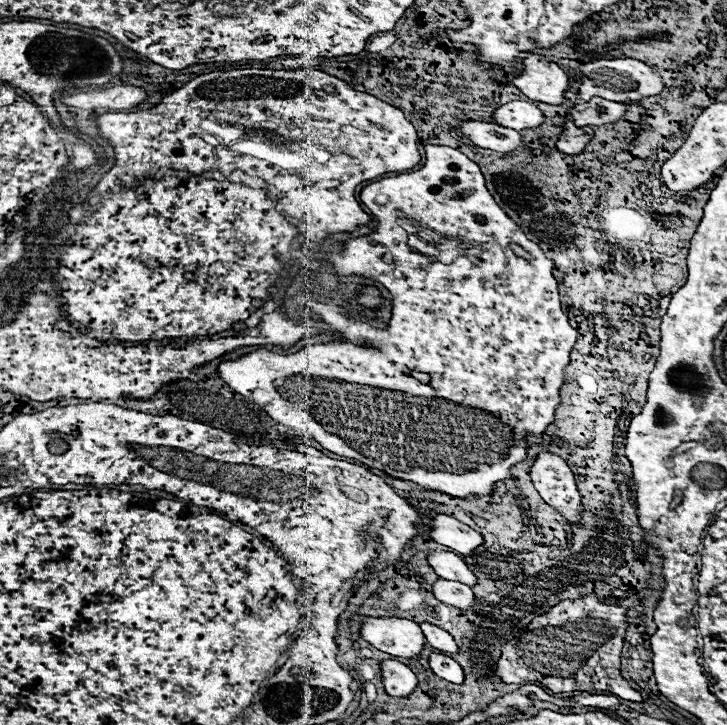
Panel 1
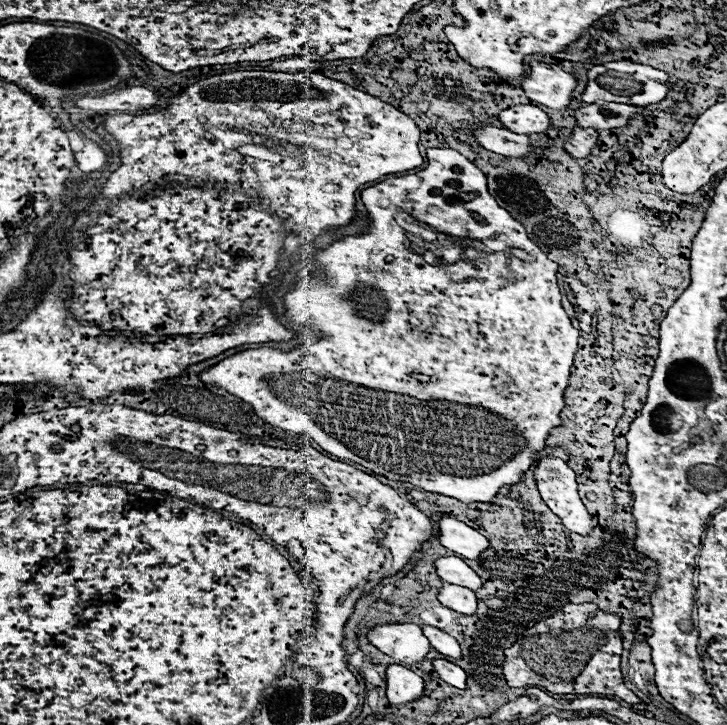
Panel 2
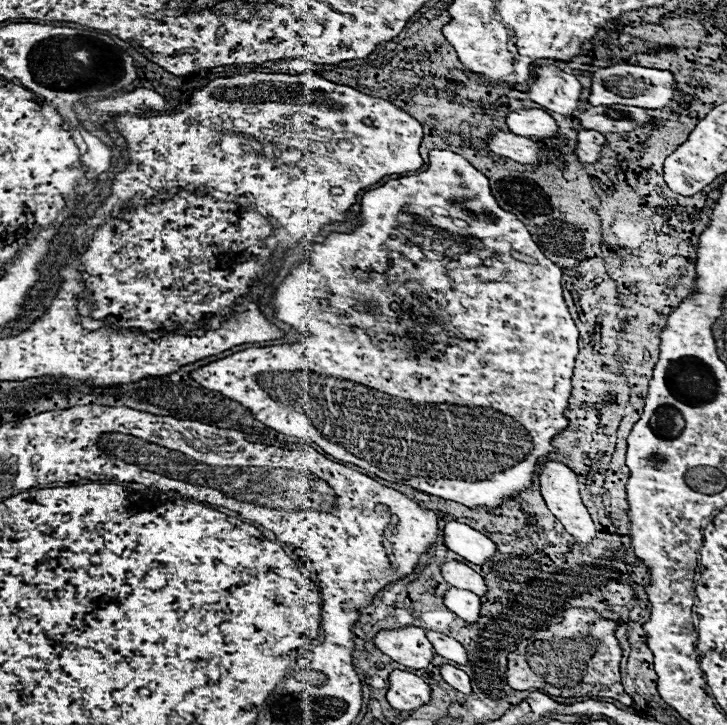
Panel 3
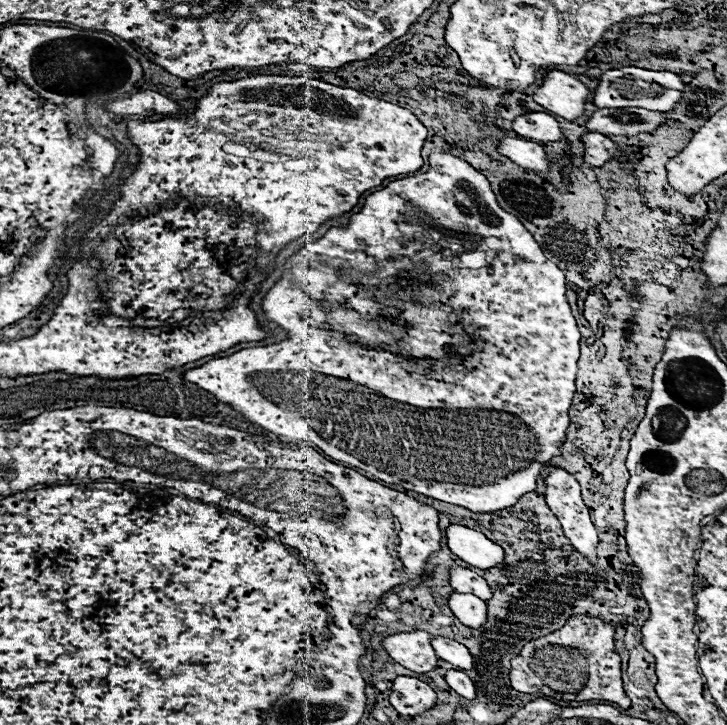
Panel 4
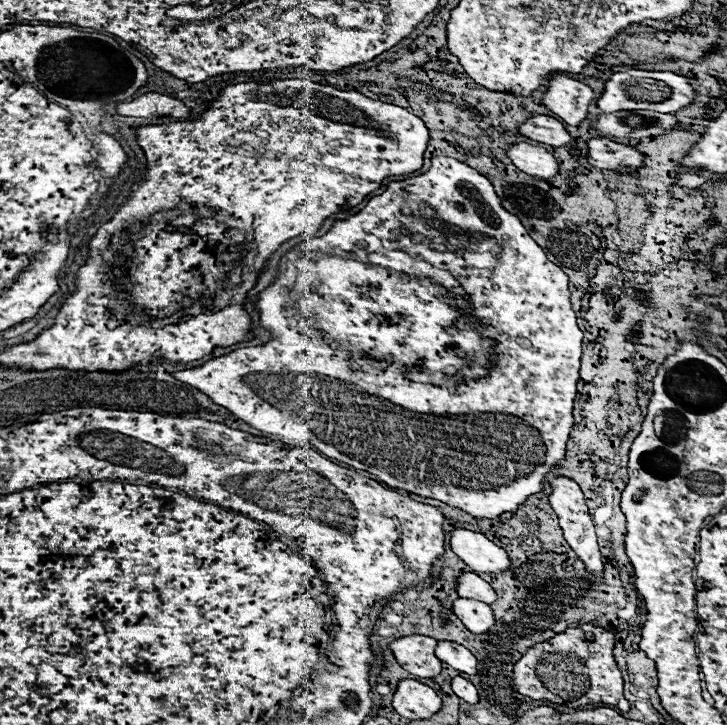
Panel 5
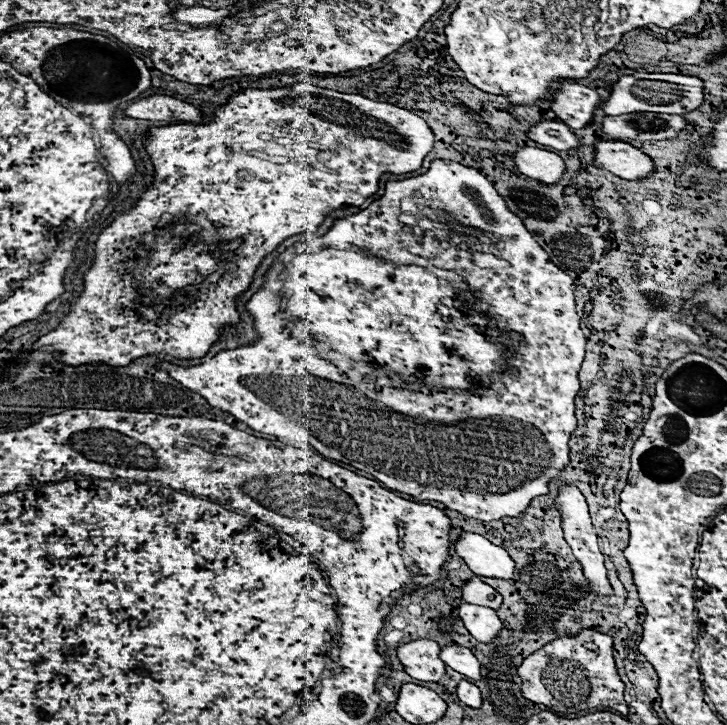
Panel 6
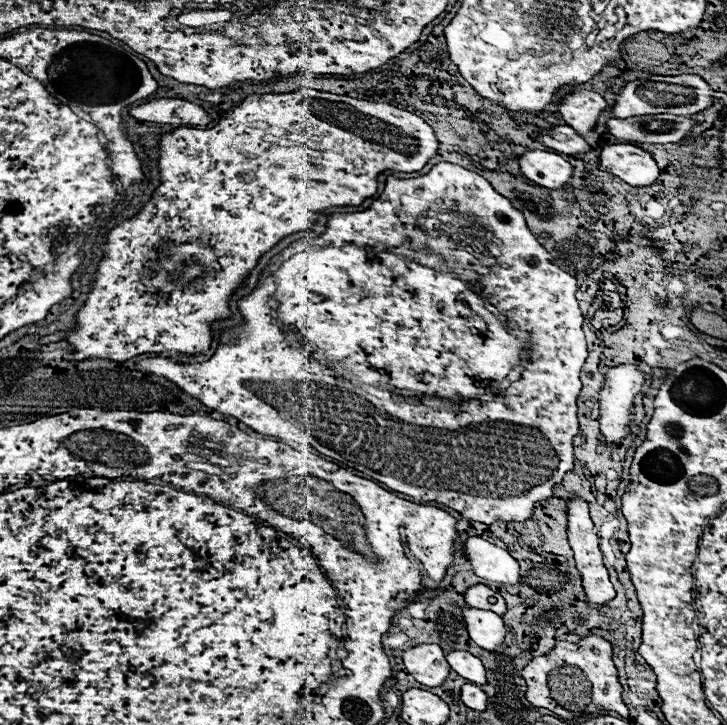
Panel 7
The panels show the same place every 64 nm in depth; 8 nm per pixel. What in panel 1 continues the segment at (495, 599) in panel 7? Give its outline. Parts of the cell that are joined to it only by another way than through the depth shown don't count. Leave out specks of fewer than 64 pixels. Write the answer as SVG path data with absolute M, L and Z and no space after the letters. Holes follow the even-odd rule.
M430 550L428 552L428 564L434 568L434 572L440 578L458 580L458 582L468 584L468 586L474 586L476 584L476 576L468 570L468 566L454 552Z

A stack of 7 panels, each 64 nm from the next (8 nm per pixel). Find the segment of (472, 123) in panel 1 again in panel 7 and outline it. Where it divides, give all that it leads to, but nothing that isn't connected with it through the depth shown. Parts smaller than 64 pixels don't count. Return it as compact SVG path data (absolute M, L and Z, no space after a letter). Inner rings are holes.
M528 150L518 158L522 174L544 188L564 188L570 180L572 166L556 152Z

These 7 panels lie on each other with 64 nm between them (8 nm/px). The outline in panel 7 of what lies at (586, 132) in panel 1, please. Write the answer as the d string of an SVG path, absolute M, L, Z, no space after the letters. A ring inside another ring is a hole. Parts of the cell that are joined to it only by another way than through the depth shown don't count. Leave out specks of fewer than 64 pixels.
M606 144L600 152L600 170L610 172L630 186L650 186L658 180L654 158L632 144Z

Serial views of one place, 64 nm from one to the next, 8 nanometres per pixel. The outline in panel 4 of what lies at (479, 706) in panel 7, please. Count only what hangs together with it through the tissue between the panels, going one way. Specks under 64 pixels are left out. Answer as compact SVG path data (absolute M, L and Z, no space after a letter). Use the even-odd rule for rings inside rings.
M448 670L444 678L446 678L446 682L450 684L450 688L452 688L454 692L458 692L460 696L464 696L466 700L472 700L472 698L476 696L474 684L472 684L472 680L466 676L464 670Z

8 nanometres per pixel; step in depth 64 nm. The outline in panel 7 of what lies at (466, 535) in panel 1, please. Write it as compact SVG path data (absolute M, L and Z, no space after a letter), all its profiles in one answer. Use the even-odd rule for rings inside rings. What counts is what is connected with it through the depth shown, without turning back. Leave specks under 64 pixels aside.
M470 536L462 546L462 554L472 564L476 576L500 584L518 584L518 562L506 550L486 542L484 538Z

